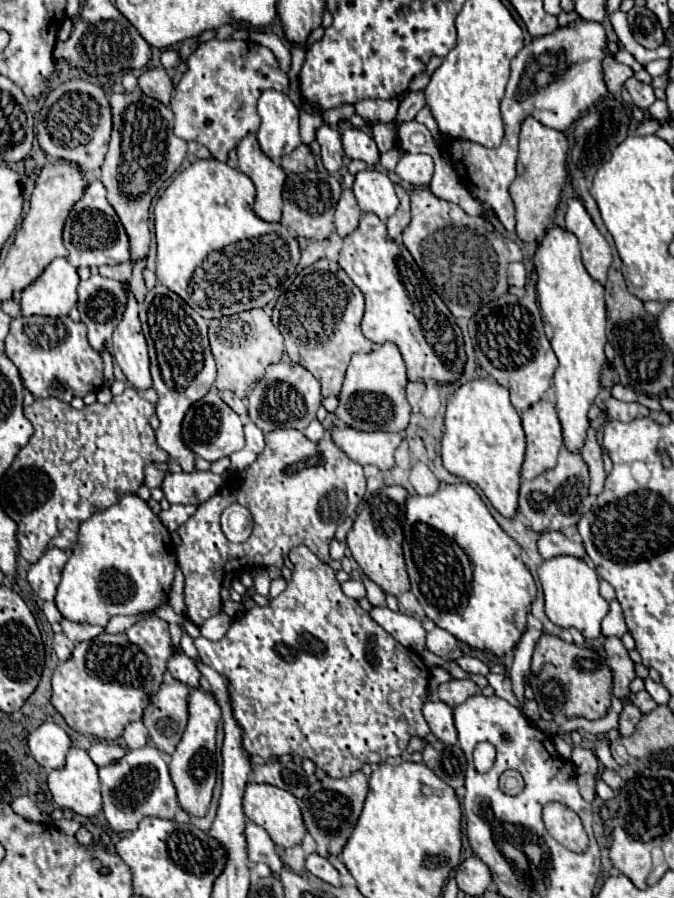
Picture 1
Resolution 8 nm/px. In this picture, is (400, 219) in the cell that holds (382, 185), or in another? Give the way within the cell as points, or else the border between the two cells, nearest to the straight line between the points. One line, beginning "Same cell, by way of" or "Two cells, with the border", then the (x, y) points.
Two cells, with the border (386, 222), (391, 217), (393, 217), (393, 215), (397, 212), (397, 207), (399, 206), (399, 200), (396, 194), (396, 183)

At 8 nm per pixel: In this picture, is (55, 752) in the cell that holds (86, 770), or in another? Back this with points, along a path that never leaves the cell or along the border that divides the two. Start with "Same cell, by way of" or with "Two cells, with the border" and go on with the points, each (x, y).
Two cells, with the border (45, 773), (54, 771), (55, 769), (62, 769), (65, 766), (67, 753), (74, 744)

